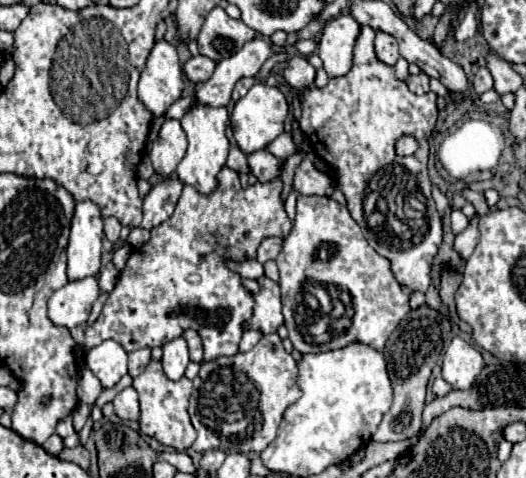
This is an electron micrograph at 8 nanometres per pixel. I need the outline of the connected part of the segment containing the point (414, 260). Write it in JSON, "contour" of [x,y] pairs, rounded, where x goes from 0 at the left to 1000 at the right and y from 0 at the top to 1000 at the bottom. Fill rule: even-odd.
{"contour":[[[686,56],[686,69],[675,86],[671,103],[671,140],[652,161],[629,161],[629,169],[603,186],[587,190],[584,207],[572,211],[572,249],[568,262],[576,278],[587,287],[595,316],[603,328],[610,328],[622,345],[629,345],[641,358],[641,391],[652,400],[660,416],[660,437],[667,454],[679,462],[679,471],[690,483],[690,496],[702,504],[702,513],[728,538],[743,546],[743,567],[751,584],[762,592],[762,600],[774,600],[781,609],[812,609],[819,596],[819,550],[831,531],[831,517],[838,513],[842,492],[842,462],[827,433],[827,421],[819,412],[819,374],[812,366],[812,333],[816,333],[816,287],[831,257],[831,220],[827,195],[812,199],[789,199],[774,186],[770,169],[751,161],[751,144],[736,132],[724,132],[713,115],[713,86],[717,65],[709,56]],[[747,282],[785,282],[800,312],[785,328],[759,328],[747,312]],[[766,467],[774,479],[751,483],[751,471]]]}

